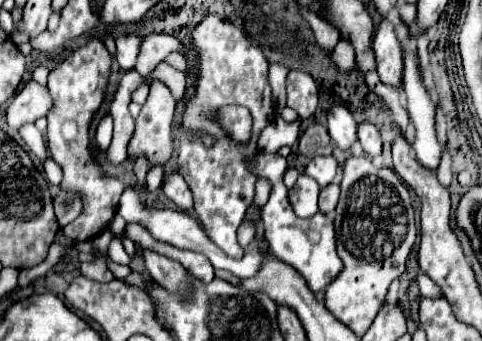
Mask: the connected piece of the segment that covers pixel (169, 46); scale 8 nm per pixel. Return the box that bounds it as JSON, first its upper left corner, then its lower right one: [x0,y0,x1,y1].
[136,33,190,77]

